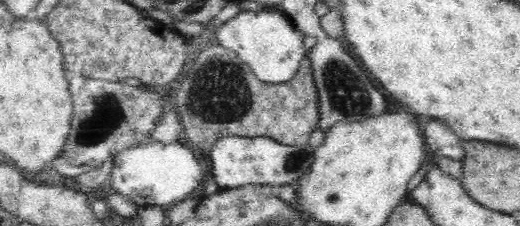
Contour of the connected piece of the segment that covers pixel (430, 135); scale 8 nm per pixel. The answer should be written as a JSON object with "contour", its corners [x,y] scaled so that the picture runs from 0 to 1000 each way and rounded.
{"contour":[[[831,527],[819,558],[815,597],[821,655],[833,690],[892,708],[894,673],[887,650],[887,615],[856,544]]]}

